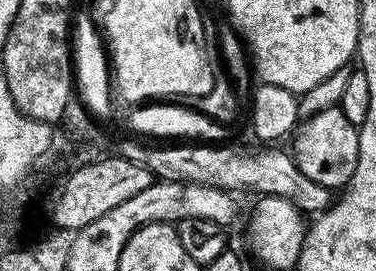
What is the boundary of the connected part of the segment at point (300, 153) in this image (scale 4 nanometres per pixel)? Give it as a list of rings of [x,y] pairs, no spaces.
[[[338,106],[308,116],[299,125],[295,136],[294,159],[306,178],[333,190],[343,189],[350,182],[358,162],[358,128],[350,122],[350,118],[346,118],[346,114],[342,114]]]

